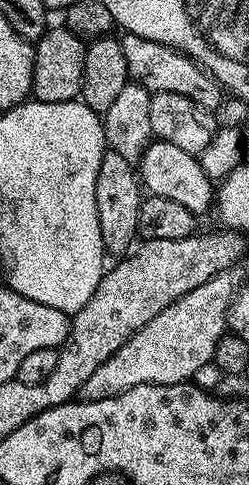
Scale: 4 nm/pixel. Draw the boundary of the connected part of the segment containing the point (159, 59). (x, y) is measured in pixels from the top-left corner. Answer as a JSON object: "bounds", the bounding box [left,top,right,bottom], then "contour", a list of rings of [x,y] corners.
{"bounds":[120,34,223,110],"contour":[[[128,34],[120,37],[123,46],[123,59],[127,62],[127,74],[132,83],[143,86],[150,94],[166,92],[167,94],[183,94],[183,98],[191,98],[199,106],[217,110],[223,97],[221,83],[204,72],[187,54],[167,46],[163,42],[151,42],[151,38],[139,38]]]}

